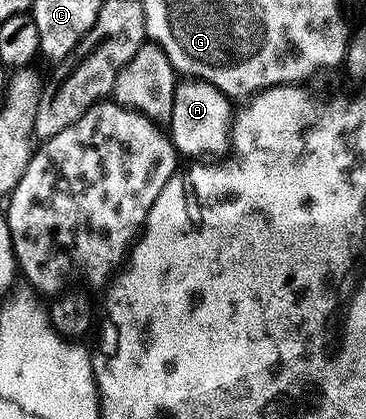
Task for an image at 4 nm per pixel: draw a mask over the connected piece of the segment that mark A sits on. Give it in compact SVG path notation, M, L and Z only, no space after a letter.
M184 78L176 85L174 110L166 131L172 137L172 145L181 157L224 158L232 148L233 119L234 104L229 97L222 95L214 85L205 80Z

